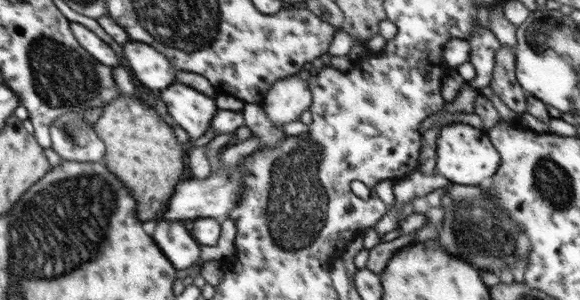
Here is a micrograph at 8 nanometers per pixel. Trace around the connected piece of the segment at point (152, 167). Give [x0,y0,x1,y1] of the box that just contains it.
[93,94,183,222]

